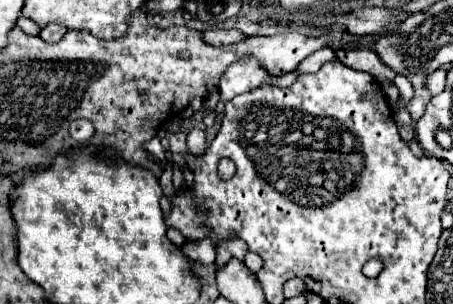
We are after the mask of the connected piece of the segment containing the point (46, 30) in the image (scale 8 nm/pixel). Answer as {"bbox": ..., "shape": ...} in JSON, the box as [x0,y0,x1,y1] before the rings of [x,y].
{"bbox":[40,24,70,44],"shape":[[[46,24],[44,28],[42,28],[42,32],[40,32],[40,38],[44,40],[44,42],[48,42],[48,44],[54,44],[54,42],[58,42],[66,32],[68,32],[70,28],[66,28],[64,24]]]}

